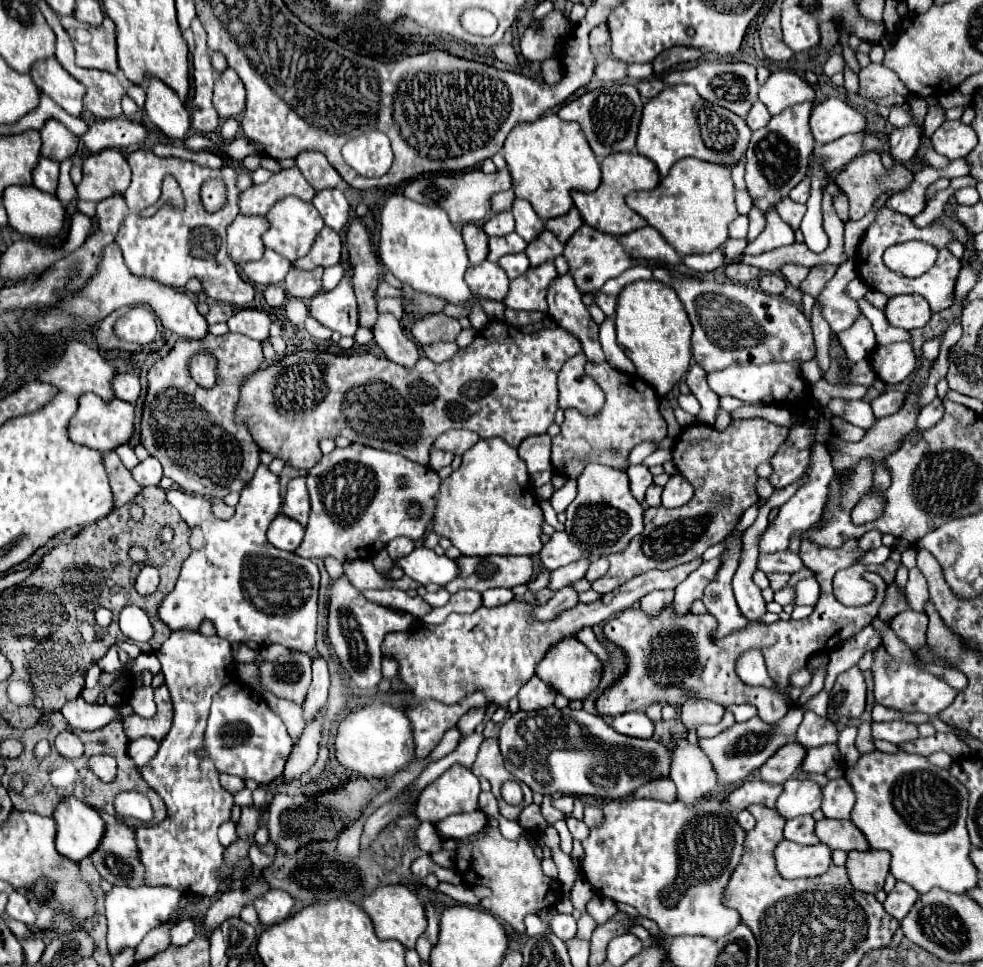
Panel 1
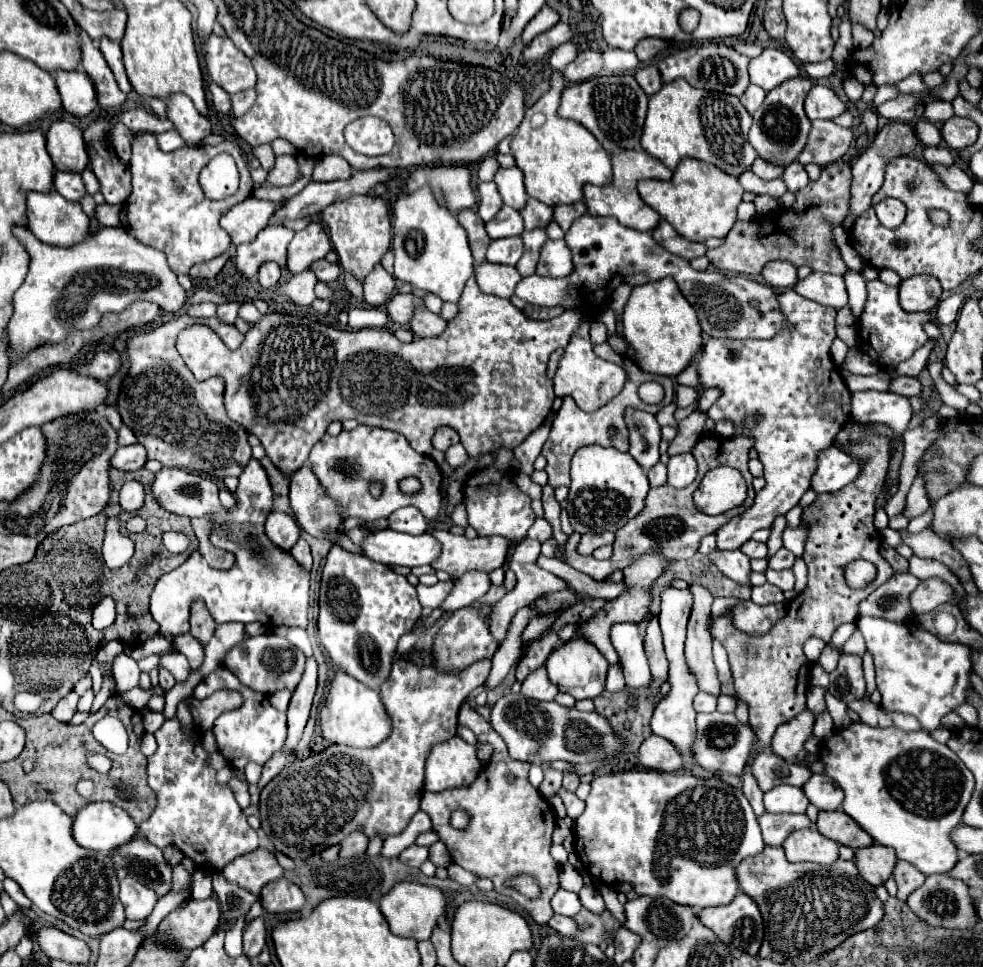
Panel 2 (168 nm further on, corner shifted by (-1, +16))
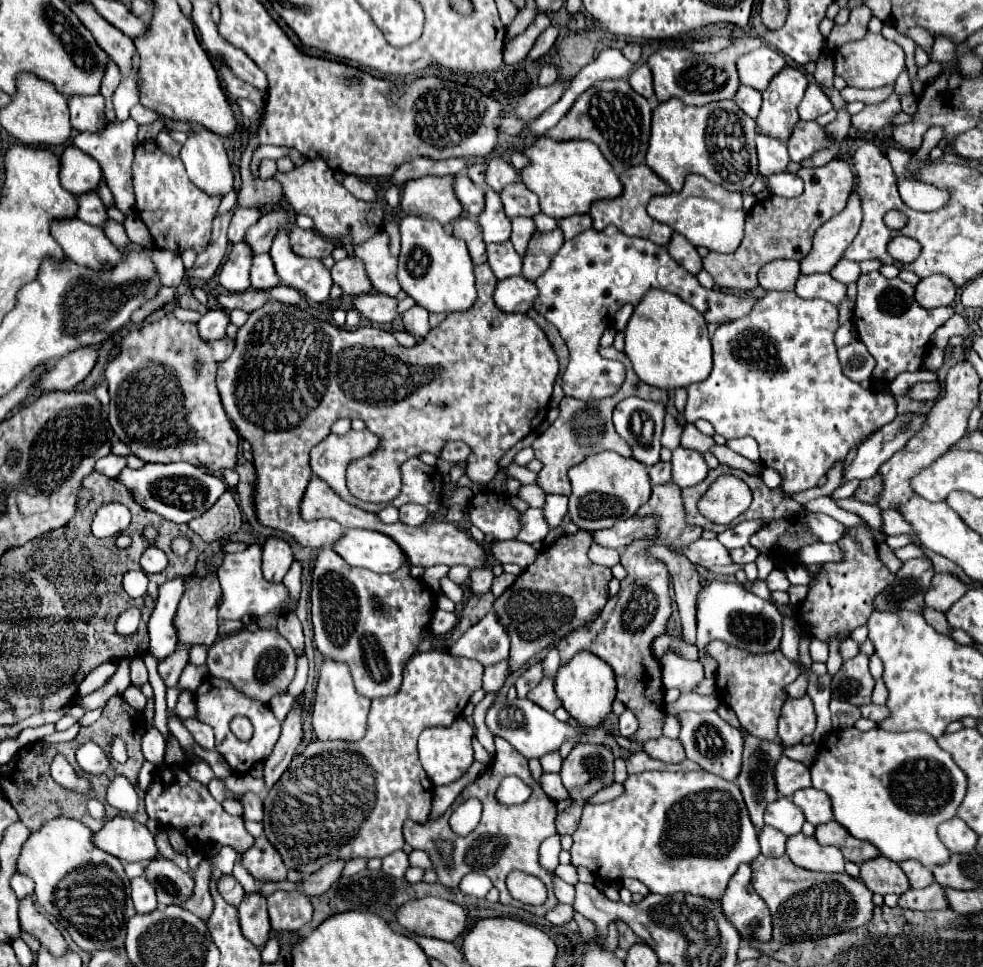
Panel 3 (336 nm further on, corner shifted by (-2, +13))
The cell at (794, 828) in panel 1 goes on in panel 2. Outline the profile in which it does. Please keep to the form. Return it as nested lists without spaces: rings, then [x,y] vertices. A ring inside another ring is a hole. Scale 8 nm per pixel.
[[[763,814],[757,818],[761,826],[761,834],[767,846],[781,846],[783,840],[801,828],[809,828],[811,822],[805,814],[789,814],[789,816],[775,816],[775,814]]]

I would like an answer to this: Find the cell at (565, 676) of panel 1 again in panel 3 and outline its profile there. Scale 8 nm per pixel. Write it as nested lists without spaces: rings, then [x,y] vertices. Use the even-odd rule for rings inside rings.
[[[590,651],[576,653],[568,663],[564,663],[554,679],[554,689],[558,699],[562,701],[562,707],[570,711],[570,715],[582,725],[582,727],[596,727],[604,721],[604,717],[612,709],[612,701],[616,697],[616,681],[614,673],[600,657],[592,655]]]

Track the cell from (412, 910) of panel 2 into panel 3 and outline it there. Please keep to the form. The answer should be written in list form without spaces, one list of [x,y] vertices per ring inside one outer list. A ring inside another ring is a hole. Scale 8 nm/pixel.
[[[438,897],[412,899],[396,911],[396,921],[414,935],[454,941],[466,927],[466,911]]]

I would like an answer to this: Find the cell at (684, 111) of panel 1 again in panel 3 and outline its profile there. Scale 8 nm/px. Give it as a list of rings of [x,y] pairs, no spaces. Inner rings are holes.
[[[668,99],[664,103],[658,103],[652,113],[652,133],[650,133],[650,145],[646,153],[646,165],[664,179],[672,191],[680,191],[684,177],[688,173],[698,173],[710,179],[712,183],[720,183],[728,191],[748,191],[748,187],[756,181],[758,175],[758,159],[756,159],[756,121],[740,107],[736,107],[734,101],[720,101],[720,103],[708,103],[704,107],[690,107],[686,103],[680,103],[680,99]]]

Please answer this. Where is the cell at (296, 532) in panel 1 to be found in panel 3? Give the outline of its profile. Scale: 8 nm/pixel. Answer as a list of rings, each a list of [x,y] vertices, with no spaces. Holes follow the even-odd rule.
[[[268,537],[264,543],[264,557],[262,557],[262,571],[268,581],[282,581],[288,567],[292,565],[294,555],[292,547],[286,539]]]

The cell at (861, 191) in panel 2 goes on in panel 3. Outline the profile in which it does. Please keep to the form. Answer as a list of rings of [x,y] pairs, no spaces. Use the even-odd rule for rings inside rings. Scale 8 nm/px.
[[[856,183],[844,211],[840,211],[840,215],[832,217],[816,231],[812,241],[812,253],[804,261],[800,261],[802,273],[828,273],[842,259],[846,247],[856,237],[856,231],[860,229],[860,219],[862,207]]]

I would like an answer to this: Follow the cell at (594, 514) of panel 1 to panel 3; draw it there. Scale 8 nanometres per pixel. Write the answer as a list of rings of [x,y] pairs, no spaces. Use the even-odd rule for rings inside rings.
[[[612,451],[588,455],[588,459],[568,471],[568,477],[572,481],[568,507],[570,519],[574,525],[578,525],[578,529],[590,533],[596,529],[608,529],[620,519],[630,519],[638,511],[638,507],[650,499],[650,479],[646,465]]]

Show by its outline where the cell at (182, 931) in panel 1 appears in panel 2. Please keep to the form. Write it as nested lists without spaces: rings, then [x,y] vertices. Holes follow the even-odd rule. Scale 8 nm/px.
[[[201,868],[195,870],[195,874],[193,874],[193,892],[191,892],[191,896],[203,900],[203,898],[209,898],[211,894],[213,894],[213,890],[211,890],[209,874],[207,874],[205,870],[201,870]]]

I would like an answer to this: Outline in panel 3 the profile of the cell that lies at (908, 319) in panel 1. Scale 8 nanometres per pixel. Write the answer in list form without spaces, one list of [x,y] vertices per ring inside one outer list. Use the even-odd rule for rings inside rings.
[[[944,275],[926,277],[916,285],[916,301],[922,303],[924,309],[950,305],[954,301],[954,295],[956,295],[956,287]]]

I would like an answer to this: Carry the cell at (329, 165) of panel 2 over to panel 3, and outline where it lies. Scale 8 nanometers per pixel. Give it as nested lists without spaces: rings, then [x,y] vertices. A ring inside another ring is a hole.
[[[342,175],[342,185],[356,197],[362,201],[374,201],[376,199],[376,191],[362,179],[358,179],[356,175]]]

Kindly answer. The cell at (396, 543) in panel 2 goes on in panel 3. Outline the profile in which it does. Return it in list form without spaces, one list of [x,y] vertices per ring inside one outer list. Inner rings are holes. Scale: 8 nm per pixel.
[[[346,529],[334,543],[334,551],[348,565],[364,567],[374,573],[394,573],[408,563],[402,547],[392,537],[370,529]]]

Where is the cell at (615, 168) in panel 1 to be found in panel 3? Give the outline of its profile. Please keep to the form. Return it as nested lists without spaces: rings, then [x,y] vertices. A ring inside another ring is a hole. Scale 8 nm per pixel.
[[[640,165],[640,167],[628,167],[628,171],[620,173],[620,181],[624,185],[624,191],[620,197],[616,199],[604,199],[604,201],[596,201],[590,207],[590,217],[594,221],[594,229],[602,231],[606,225],[616,225],[622,233],[632,235],[632,237],[642,237],[642,239],[650,239],[656,245],[666,245],[672,237],[672,229],[656,219],[652,219],[646,213],[646,205],[650,201],[650,197],[654,195],[664,195],[670,193],[672,189],[668,187],[668,183],[664,183],[658,175],[654,175],[654,171],[648,165]]]

